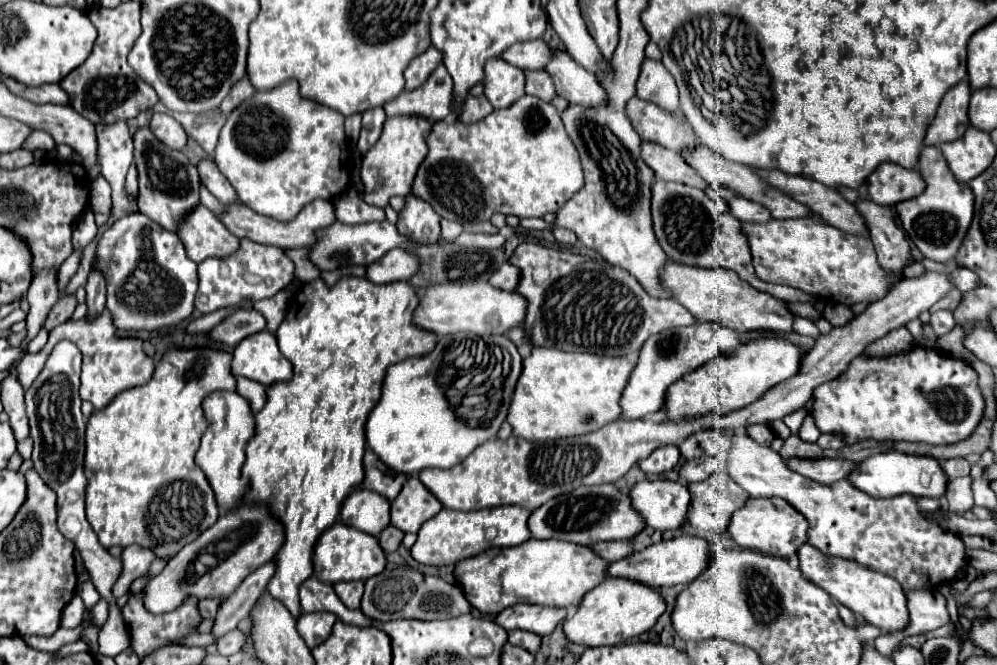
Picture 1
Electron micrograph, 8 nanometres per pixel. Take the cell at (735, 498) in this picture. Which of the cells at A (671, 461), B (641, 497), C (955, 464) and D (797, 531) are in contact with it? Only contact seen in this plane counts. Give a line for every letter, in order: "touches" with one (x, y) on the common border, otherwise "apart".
A: apart
B: touches (692, 497)
C: apart
D: touches (739, 509)

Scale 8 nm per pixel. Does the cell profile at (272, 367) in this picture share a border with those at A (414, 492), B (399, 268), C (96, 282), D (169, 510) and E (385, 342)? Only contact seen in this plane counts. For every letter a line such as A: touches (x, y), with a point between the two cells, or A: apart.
A: apart
B: apart
C: apart
D: touches (230, 364)
E: touches (287, 360)

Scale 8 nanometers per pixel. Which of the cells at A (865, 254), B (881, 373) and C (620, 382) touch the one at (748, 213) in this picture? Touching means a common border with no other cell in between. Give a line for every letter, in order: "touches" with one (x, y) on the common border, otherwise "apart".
A: touches (757, 222)
B: apart
C: apart

